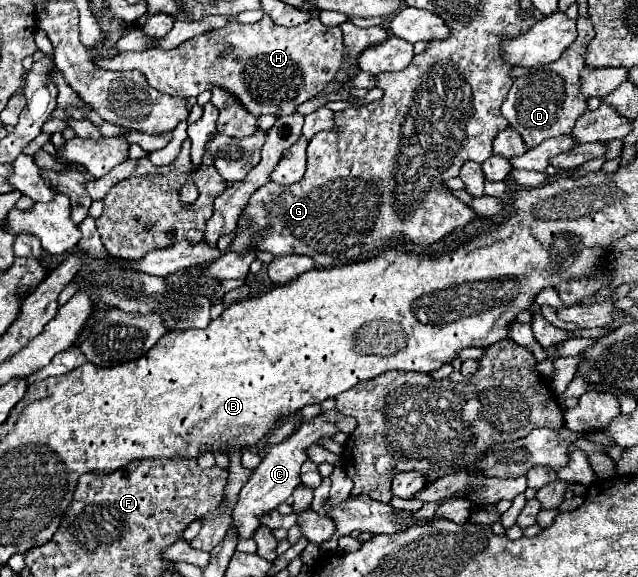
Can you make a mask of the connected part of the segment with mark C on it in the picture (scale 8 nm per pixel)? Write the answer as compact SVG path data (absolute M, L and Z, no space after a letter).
M316 416L312 420L306 420L298 426L298 430L288 436L284 442L270 448L270 452L264 456L264 460L252 470L248 482L238 494L238 502L232 510L232 528L236 530L238 540L248 540L254 536L254 532L260 528L260 518L266 512L272 512L278 508L278 504L286 502L286 498L292 496L292 492L300 486L300 466L306 460L306 448L310 444L318 444L318 438L322 436L334 436L338 428L332 422L326 422L322 416Z

